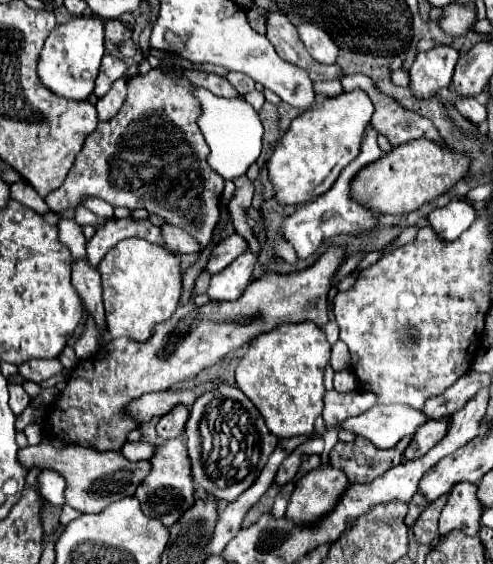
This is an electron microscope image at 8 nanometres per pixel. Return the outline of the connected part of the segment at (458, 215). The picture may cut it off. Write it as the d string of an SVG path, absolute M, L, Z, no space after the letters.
M451 201L429 213L431 227L447 241L459 239L475 221L475 209L463 201Z

